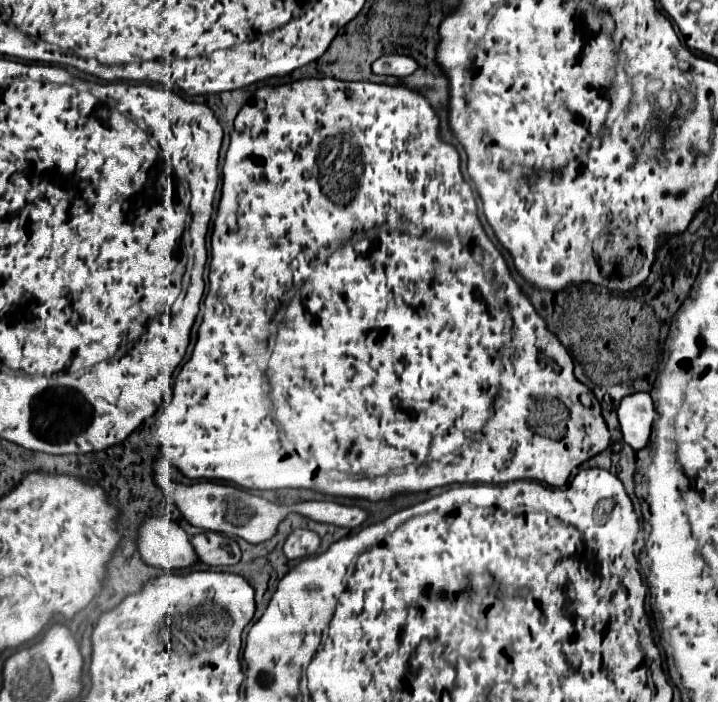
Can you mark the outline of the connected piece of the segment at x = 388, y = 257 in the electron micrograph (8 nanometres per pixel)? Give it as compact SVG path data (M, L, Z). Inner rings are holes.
M306 78L282 86L262 86L256 90L254 102L246 104L236 116L222 174L222 198L212 232L210 290L204 300L204 318L198 332L198 342L192 358L176 376L172 400L158 410L152 422L158 452L168 456L170 464L184 476L190 480L230 482L246 490L306 488L330 496L380 502L400 494L418 494L452 483L502 484L528 478L546 482L550 486L564 486L574 468L610 446L610 432L602 418L600 402L596 396L592 396L590 388L576 380L570 352L546 328L546 322L538 316L528 296L510 278L504 256L490 242L480 224L474 192L460 172L460 154L452 144L440 138L440 118L422 94L404 84L392 86L374 82L344 82L336 78ZM396 216L422 226L424 234L412 236L392 230L382 232L376 238L368 236L372 230L384 226ZM480 260L488 260L488 266L490 260L500 260L496 264L496 274L498 282L504 282L504 290L500 290L500 286L494 282L496 276L492 276L492 280L488 278ZM284 304L286 314L276 328L276 342L264 378L260 358L268 348L270 320L284 308Z

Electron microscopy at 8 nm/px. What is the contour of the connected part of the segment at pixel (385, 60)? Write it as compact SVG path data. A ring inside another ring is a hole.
M388 54L388 56L378 58L372 64L374 74L386 74L386 76L398 76L398 78L410 76L418 68L420 68L420 64L416 64L416 60L412 60L410 56L404 56L404 54Z

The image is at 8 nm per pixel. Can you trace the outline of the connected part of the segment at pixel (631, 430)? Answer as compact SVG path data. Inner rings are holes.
M646 392L630 394L620 402L618 420L622 436L634 450L642 450L648 446L654 418L656 418L654 402Z

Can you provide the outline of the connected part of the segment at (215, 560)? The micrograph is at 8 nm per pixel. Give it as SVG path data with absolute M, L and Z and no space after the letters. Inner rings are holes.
M200 532L190 538L200 562L208 566L234 566L240 562L242 552L236 540L228 540L216 532Z

